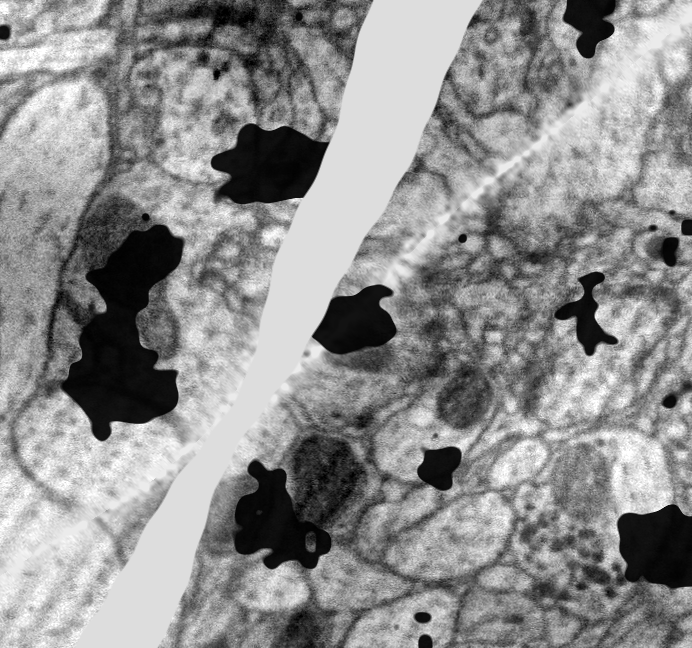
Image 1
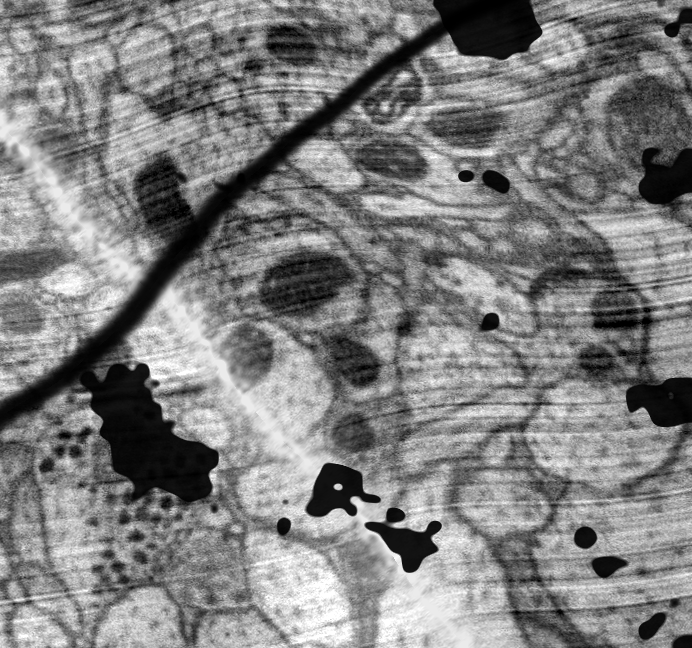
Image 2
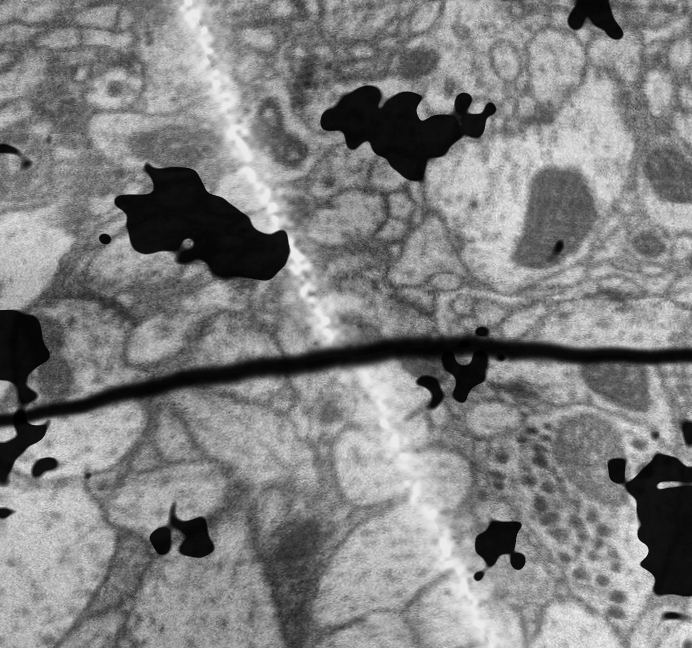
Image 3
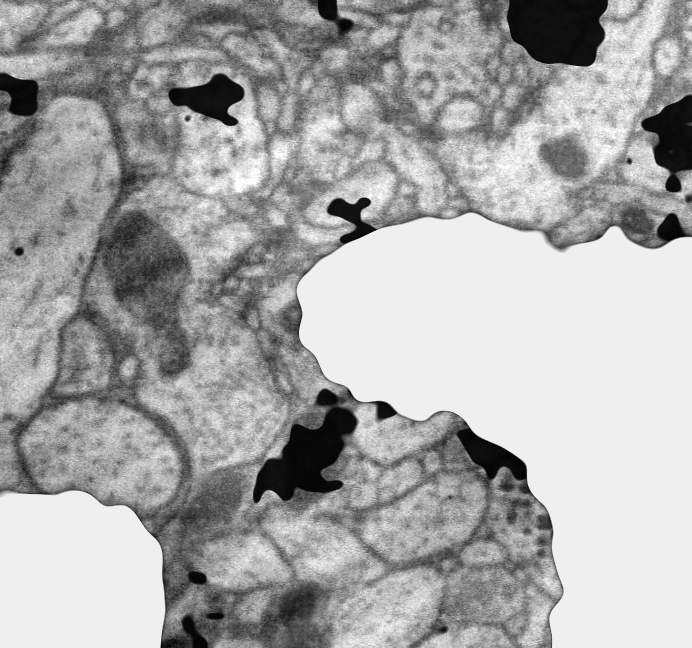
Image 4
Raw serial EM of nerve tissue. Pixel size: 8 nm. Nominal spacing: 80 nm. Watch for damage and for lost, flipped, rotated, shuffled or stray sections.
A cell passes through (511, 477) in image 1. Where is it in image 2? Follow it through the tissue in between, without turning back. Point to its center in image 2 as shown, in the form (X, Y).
(204, 422)

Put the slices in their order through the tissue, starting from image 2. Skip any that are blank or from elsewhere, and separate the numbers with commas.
2, 3, 4, 1

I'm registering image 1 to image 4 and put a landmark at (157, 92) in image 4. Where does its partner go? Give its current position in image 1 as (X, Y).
(151, 78)

